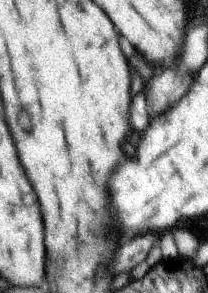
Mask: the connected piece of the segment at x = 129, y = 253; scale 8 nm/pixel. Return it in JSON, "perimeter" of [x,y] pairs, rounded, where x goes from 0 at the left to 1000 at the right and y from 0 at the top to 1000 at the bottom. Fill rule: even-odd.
{"perimeter":[[[678,799],[678,805],[649,805],[639,819],[601,826],[572,840],[553,881],[543,881],[543,928],[620,928],[639,922],[668,894],[688,894],[716,867],[716,853],[736,840],[764,840],[774,812],[755,799]]]}

